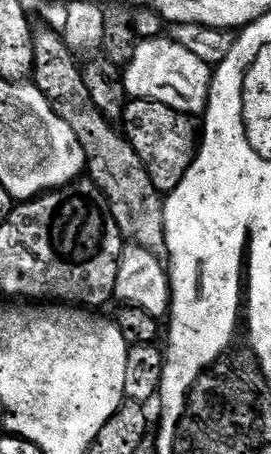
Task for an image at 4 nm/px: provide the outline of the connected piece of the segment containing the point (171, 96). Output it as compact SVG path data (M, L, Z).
M169 36L139 41L122 70L122 83L131 99L143 98L168 104L168 108L176 108L176 112L191 116L205 115L211 77L211 66L204 64L204 60L188 52L188 48L176 44Z

